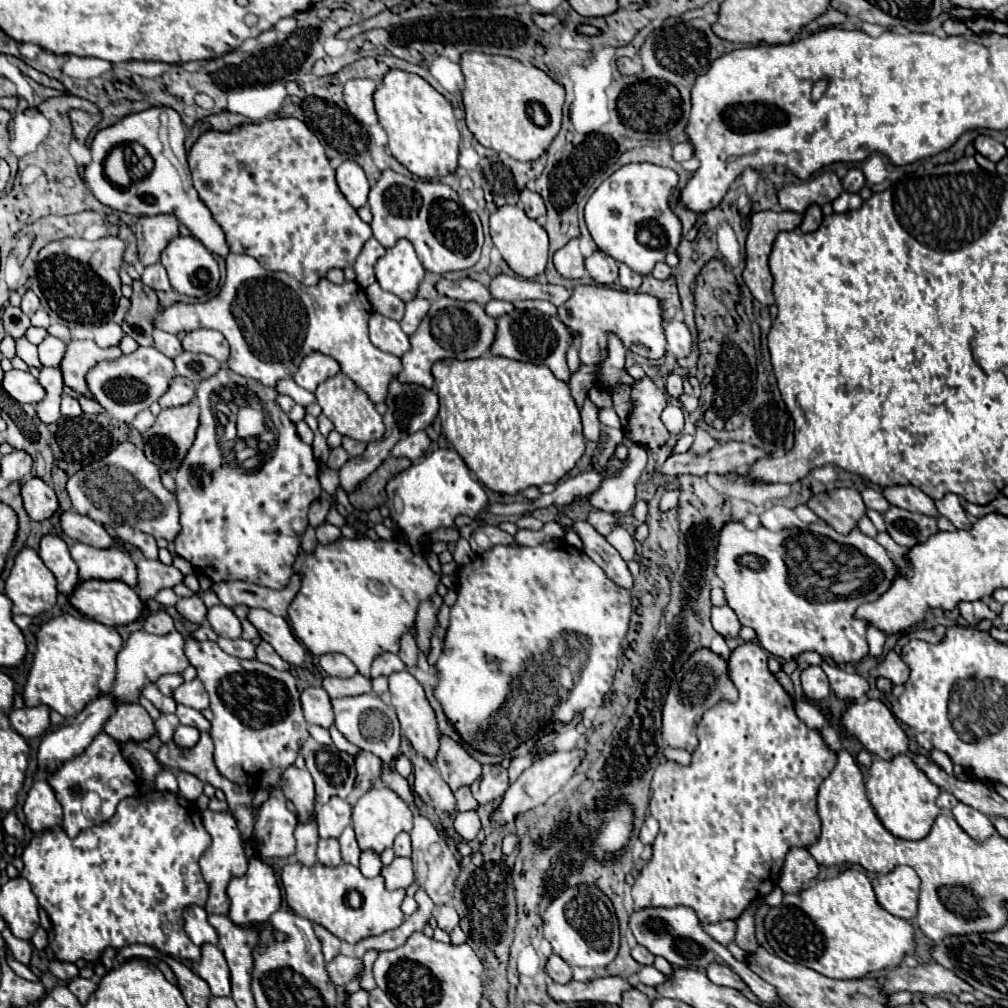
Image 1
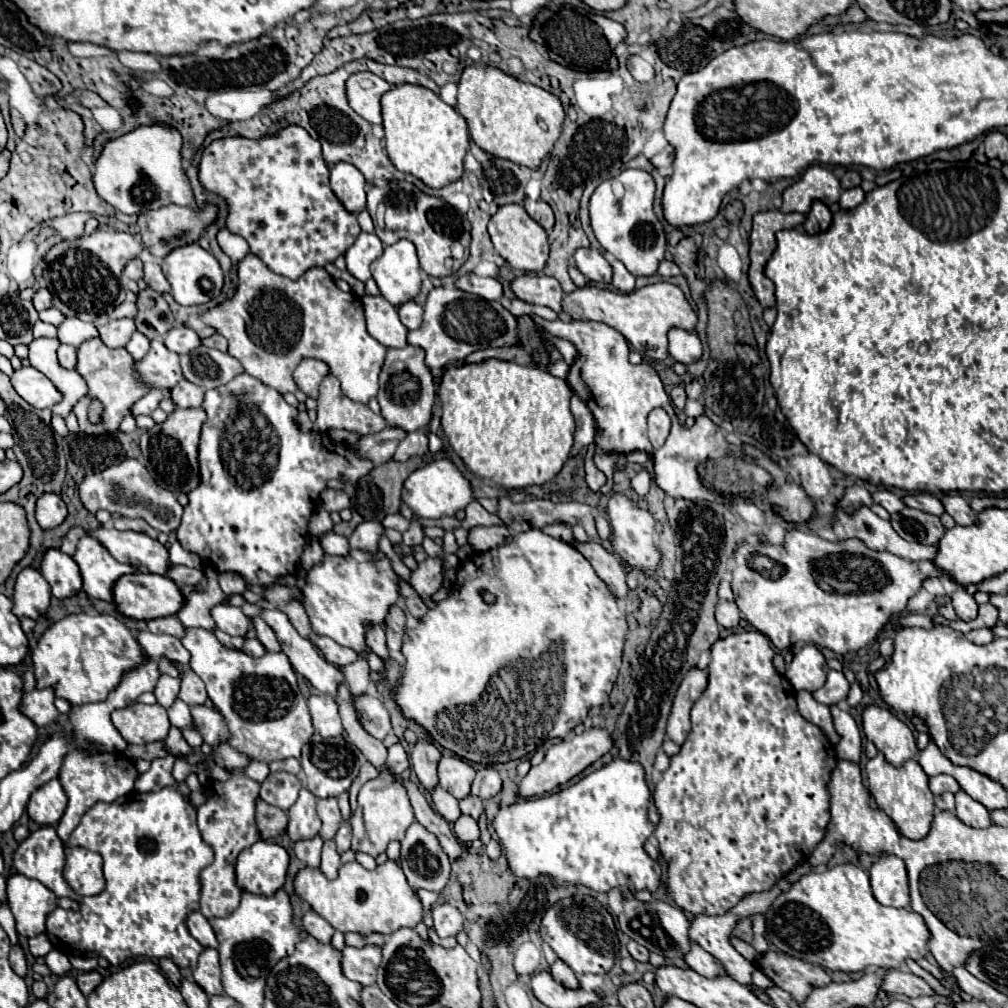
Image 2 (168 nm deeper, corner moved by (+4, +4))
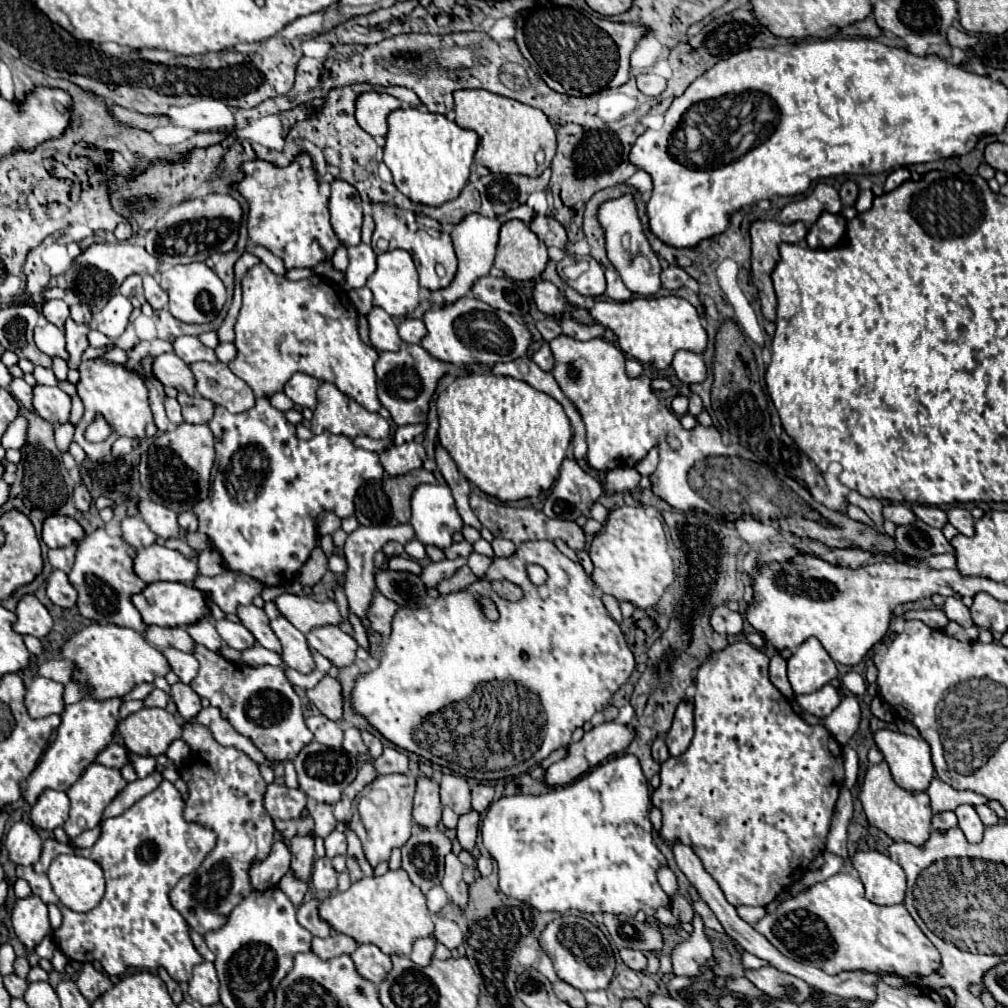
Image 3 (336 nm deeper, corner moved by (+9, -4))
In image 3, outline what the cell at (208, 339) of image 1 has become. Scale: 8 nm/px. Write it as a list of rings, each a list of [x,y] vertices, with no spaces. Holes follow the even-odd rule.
[[[219,344],[217,348],[215,348],[215,356],[217,356],[217,360],[219,362],[231,362],[233,358],[235,358],[235,354],[237,354],[237,350],[235,350],[235,346],[233,344]]]

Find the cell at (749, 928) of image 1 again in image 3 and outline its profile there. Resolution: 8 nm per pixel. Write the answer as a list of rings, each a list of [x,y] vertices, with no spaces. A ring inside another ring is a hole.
[[[757,968],[745,970],[745,978],[749,978],[759,990],[763,990],[771,998],[789,998],[795,1004],[801,1004],[811,998],[811,986],[799,978],[793,978],[777,968]]]

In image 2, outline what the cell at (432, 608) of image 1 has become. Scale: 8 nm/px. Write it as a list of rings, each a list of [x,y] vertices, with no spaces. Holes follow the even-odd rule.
[[[426,556],[426,560],[418,562],[416,570],[412,572],[410,584],[420,594],[420,598],[430,598],[442,586],[442,574],[444,574],[444,558]]]

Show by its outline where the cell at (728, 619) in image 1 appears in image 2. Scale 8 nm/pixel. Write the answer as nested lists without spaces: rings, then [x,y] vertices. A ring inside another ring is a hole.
[[[720,600],[716,604],[716,620],[724,628],[736,628],[738,622],[740,622],[740,610],[738,610],[738,606],[734,602]]]

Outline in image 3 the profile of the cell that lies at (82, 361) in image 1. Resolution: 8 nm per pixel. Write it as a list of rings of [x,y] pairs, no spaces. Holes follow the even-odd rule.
[[[93,358],[93,360],[81,362],[79,374],[81,374],[81,378],[77,382],[77,392],[79,392],[79,398],[85,404],[85,412],[83,412],[81,422],[75,426],[75,442],[85,450],[85,454],[91,460],[99,460],[105,454],[109,454],[113,442],[119,436],[129,436],[129,438],[139,436],[139,438],[145,438],[145,424],[151,422],[153,416],[151,416],[151,408],[149,408],[149,400],[147,400],[145,382],[143,382],[143,378],[137,372],[127,370],[125,366],[109,362],[109,360],[103,360],[103,358]],[[97,412],[107,418],[113,434],[105,442],[101,442],[101,444],[91,444],[91,442],[87,442],[83,438],[83,432],[85,432],[85,426],[93,420],[93,416]]]

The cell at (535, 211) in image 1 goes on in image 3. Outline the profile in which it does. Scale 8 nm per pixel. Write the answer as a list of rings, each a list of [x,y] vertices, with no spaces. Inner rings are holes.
[[[535,214],[533,220],[529,222],[529,228],[547,246],[565,246],[567,244],[565,228],[555,218],[551,218],[551,216],[539,216],[539,214]]]

